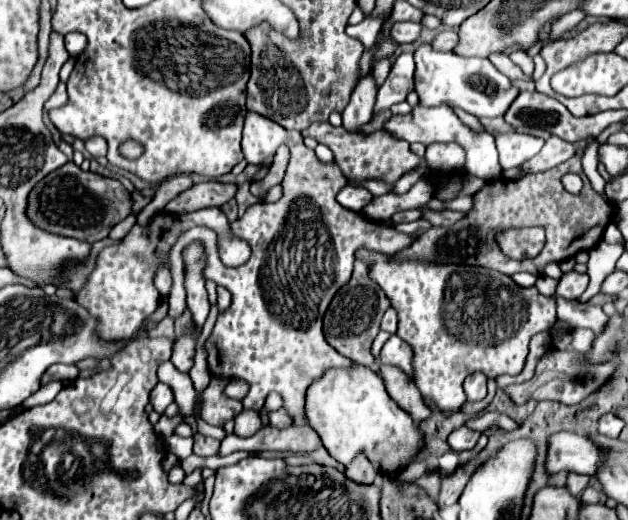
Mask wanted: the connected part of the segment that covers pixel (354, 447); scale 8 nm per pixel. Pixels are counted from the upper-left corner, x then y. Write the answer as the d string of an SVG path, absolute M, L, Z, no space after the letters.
M356 365L356 369L330 369L324 373L324 377L314 381L306 393L306 413L308 425L320 435L328 453L342 465L350 465L358 455L364 455L370 463L378 465L380 473L392 475L400 473L410 461L414 461L418 457L416 453L422 451L420 445L424 445L424 433L420 433L420 427L388 397L382 377L368 367Z

